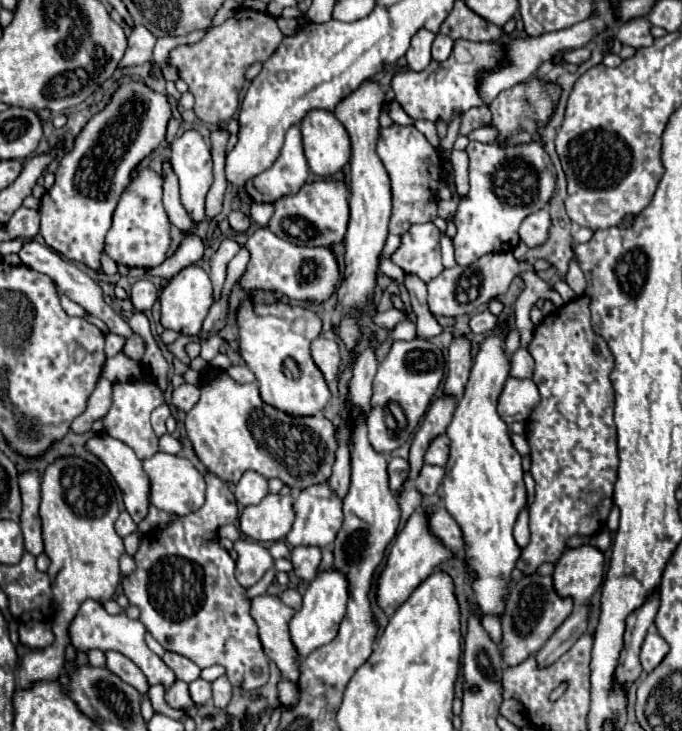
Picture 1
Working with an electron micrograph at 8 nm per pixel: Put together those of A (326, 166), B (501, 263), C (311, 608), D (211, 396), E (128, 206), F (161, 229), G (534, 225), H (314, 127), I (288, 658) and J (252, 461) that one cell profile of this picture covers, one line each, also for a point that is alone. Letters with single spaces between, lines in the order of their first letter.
A H
B
C
D J
E F
G
I

